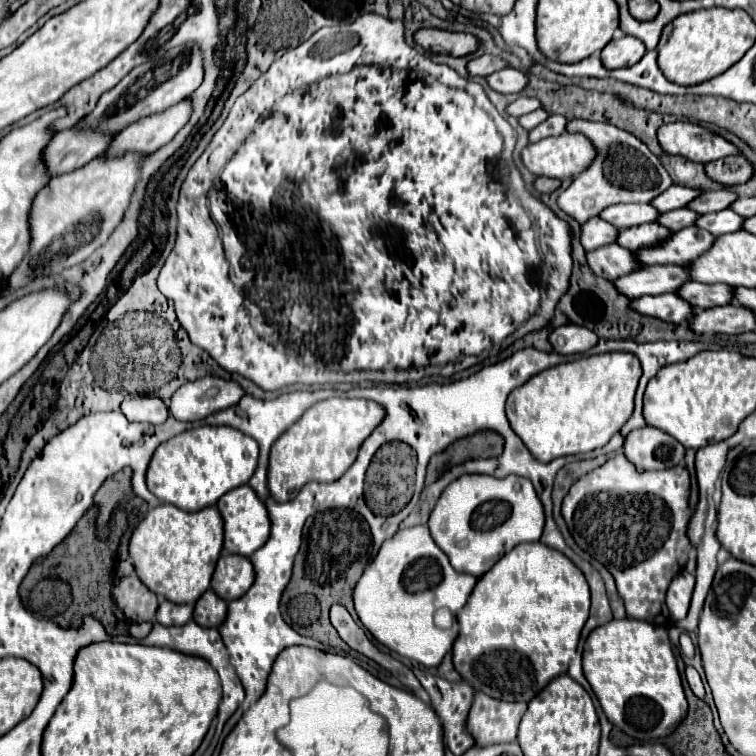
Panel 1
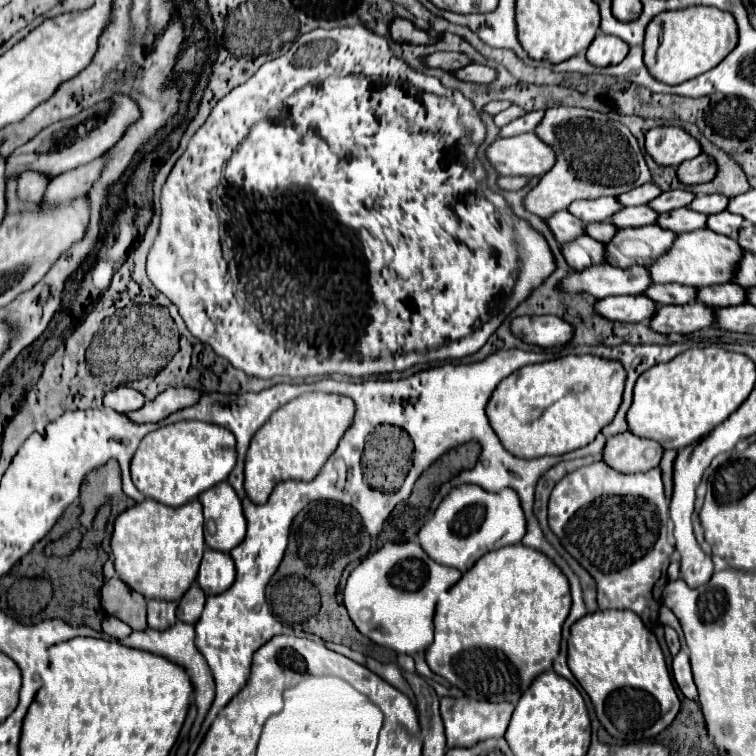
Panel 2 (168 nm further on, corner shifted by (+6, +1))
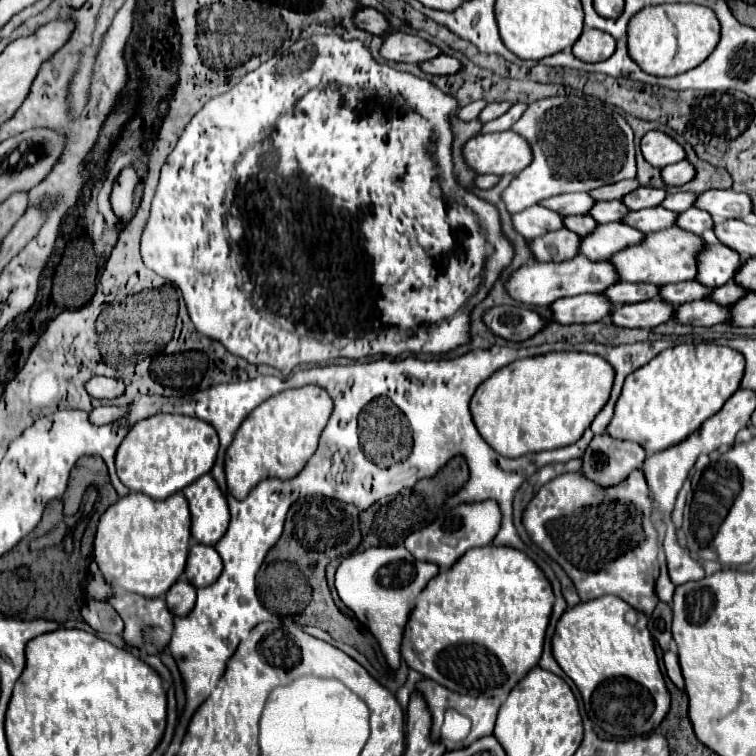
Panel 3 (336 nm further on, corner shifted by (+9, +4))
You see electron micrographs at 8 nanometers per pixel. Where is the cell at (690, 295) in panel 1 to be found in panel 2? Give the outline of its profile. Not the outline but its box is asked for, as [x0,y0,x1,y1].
[644,284,696,304]

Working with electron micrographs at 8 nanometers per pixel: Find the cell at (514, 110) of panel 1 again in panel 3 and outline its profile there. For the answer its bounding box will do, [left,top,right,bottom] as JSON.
[459,101,487,121]

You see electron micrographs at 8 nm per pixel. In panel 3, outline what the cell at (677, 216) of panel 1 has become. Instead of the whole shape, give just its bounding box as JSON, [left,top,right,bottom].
[589,201,629,223]

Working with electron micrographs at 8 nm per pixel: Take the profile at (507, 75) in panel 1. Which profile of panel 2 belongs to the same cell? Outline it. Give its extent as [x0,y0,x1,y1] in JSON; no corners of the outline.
[454,64,496,84]

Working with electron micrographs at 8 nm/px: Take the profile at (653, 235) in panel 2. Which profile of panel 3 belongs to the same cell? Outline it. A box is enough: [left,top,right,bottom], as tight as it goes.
[581,223,645,261]

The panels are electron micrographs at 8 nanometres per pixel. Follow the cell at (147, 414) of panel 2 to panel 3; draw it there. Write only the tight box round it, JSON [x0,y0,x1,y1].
[91,405,127,425]

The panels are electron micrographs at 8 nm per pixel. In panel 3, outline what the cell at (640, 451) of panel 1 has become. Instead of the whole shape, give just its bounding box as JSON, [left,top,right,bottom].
[583,435,645,487]

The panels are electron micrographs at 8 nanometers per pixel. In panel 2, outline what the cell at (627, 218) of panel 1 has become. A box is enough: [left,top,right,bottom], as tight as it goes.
[568,198,622,224]

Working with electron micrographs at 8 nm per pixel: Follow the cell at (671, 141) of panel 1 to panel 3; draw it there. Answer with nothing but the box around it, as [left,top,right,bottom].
[641,131,685,169]

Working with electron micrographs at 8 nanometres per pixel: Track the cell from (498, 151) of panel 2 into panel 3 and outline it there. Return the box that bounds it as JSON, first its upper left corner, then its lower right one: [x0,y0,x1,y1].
[463,131,533,175]

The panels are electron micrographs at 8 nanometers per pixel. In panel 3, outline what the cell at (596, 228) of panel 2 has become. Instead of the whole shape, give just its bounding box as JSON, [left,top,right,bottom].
[565,215,597,237]

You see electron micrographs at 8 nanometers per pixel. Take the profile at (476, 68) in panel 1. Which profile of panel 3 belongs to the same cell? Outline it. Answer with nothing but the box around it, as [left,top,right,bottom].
[381,31,443,65]

